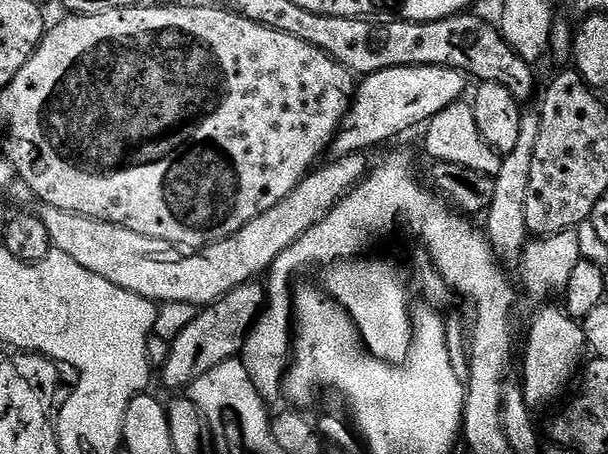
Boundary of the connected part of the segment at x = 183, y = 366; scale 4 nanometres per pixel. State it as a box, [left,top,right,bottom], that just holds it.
[161,281,264,388]

